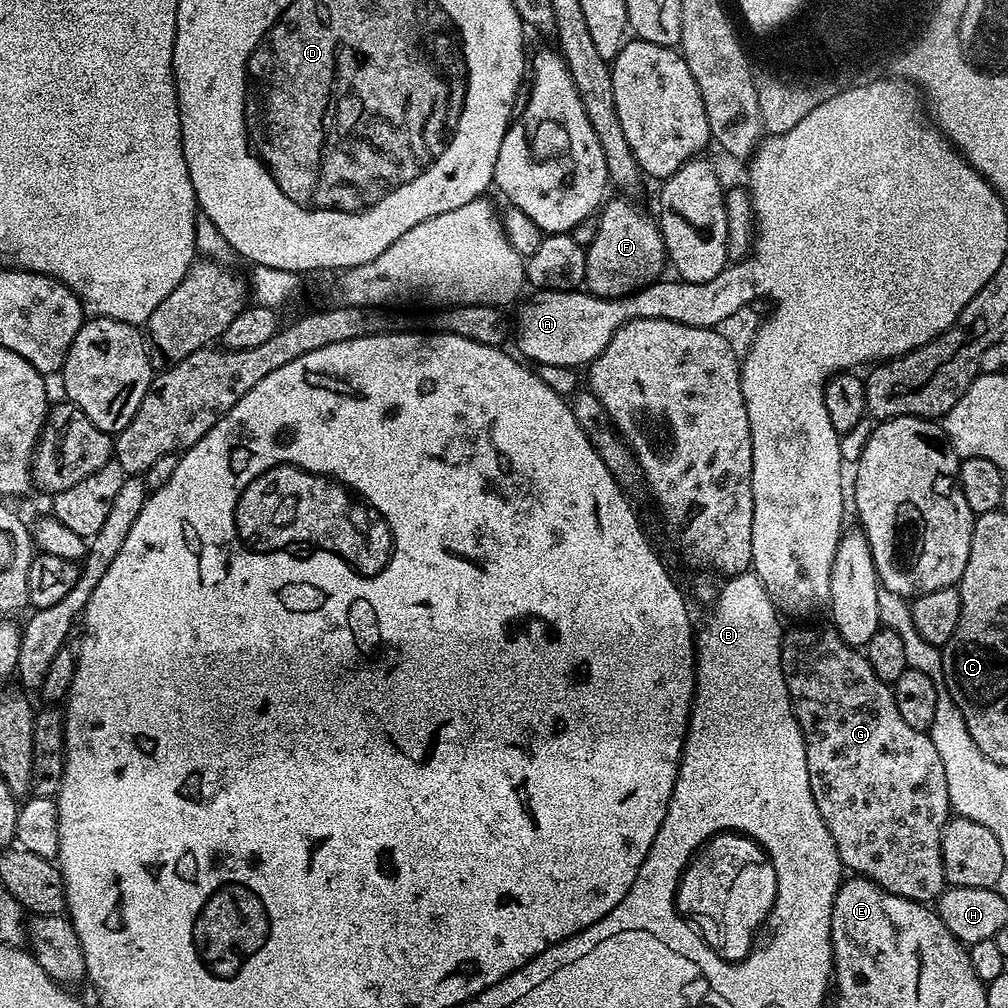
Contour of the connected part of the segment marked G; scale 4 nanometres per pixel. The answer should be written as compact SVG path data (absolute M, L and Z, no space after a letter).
M825 626L825 628L796 628L793 632L791 632L791 630L785 631L780 653L782 654L782 670L784 671L786 682L788 683L790 702L792 703L794 714L798 718L798 726L802 730L802 738L806 746L806 770L810 774L810 794L814 794L814 806L818 806L818 814L822 814L822 822L826 822L826 830L830 830L830 838L834 838L834 846L840 855L841 865L843 865L847 871L849 868L849 873L862 876L866 880L873 880L879 888L886 889L890 894L898 894L902 898L910 898L911 900L919 900L921 902L935 901L946 887L940 843L942 842L944 826L950 819L950 805L948 803L948 791L946 790L946 766L942 766L942 758L938 758L938 750L934 750L934 742L931 736L929 736L927 732L914 730L914 726L909 726L909 724L902 719L902 714L898 714L898 702L894 702L894 694L892 693L891 687L886 682L882 682L878 679L874 674L874 670L870 670L870 662L868 661L867 655L865 655L863 651L857 650L853 645L846 643L846 641L836 633L835 628Z

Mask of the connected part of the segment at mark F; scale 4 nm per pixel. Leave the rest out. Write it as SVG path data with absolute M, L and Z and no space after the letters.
M612 200L599 209L598 212L598 238L586 249L586 274L584 284L587 291L595 296L621 297L628 296L637 289L644 288L648 284L661 279L660 272L666 268L666 253L664 251L664 239L660 233L659 223L648 216L632 200Z

